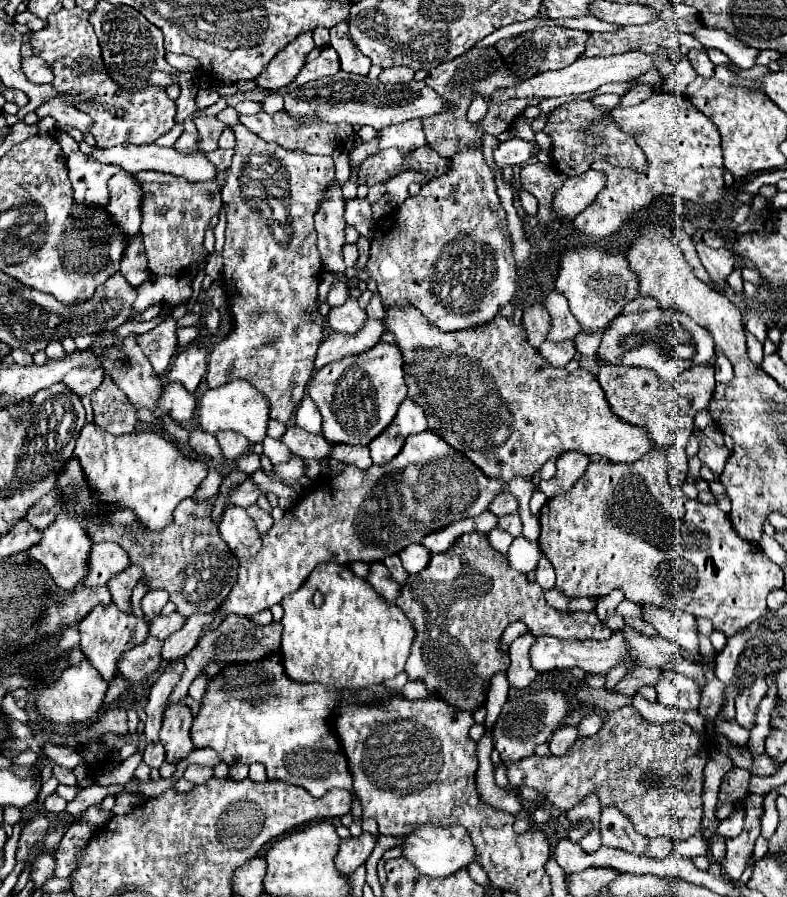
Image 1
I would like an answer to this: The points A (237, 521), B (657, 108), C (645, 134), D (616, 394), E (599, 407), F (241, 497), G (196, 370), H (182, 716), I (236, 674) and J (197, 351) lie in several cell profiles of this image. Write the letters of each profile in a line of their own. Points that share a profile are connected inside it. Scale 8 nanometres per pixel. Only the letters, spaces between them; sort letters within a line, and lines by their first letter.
A
B C
D
E
F
G J
H
I

